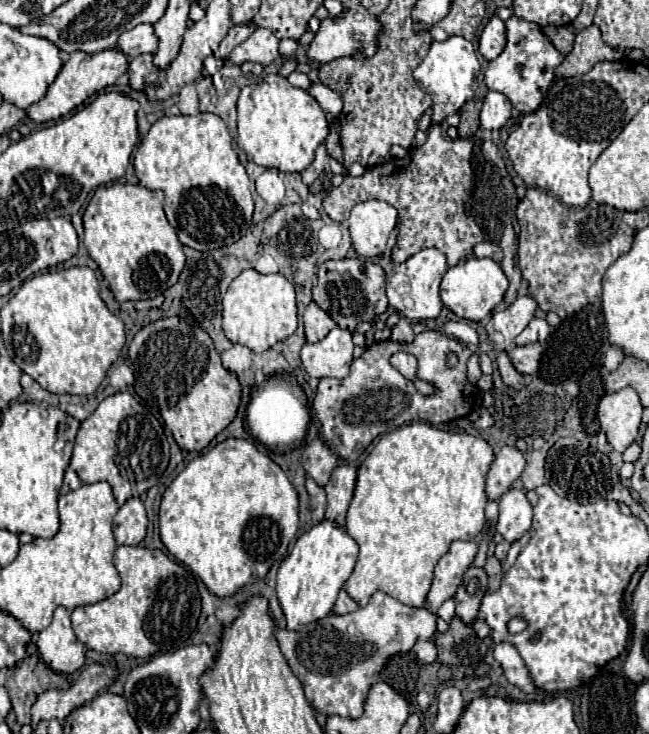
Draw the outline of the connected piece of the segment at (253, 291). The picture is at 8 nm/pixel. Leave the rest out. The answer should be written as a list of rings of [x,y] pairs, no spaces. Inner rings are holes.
[[[245,269],[235,277],[223,297],[223,331],[229,341],[263,353],[279,341],[291,337],[297,329],[295,287],[279,273],[261,275],[255,269]]]

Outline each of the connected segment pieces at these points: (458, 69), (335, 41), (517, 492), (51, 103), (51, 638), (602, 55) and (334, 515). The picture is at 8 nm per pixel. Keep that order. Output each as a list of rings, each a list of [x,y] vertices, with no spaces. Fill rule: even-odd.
[[[449,37],[443,43],[431,43],[427,57],[415,69],[415,79],[425,87],[425,91],[433,99],[433,121],[443,121],[447,115],[457,113],[465,101],[475,97],[473,84],[476,83],[477,77],[478,81],[484,78],[480,67],[473,43],[463,37]]]
[[[363,7],[345,9],[335,19],[327,17],[321,21],[321,27],[319,27],[313,43],[309,45],[307,57],[309,57],[309,61],[317,61],[317,63],[329,63],[329,61],[333,61],[337,57],[345,57],[345,55],[371,57],[377,51],[377,35],[379,33],[381,33],[381,23],[367,9],[363,9]]]
[[[509,489],[499,499],[499,521],[497,521],[497,533],[503,535],[505,541],[515,543],[521,539],[533,519],[533,507],[529,505],[525,493],[521,489]]]
[[[105,49],[99,53],[83,53],[83,51],[73,51],[69,53],[67,61],[63,63],[57,79],[49,85],[47,95],[29,107],[27,115],[35,121],[35,123],[43,123],[43,121],[53,121],[53,119],[61,119],[67,113],[71,113],[75,107],[83,105],[87,101],[87,97],[99,93],[101,89],[111,87],[129,67],[129,57],[123,55],[121,51],[115,49]]]
[[[57,607],[53,621],[39,633],[37,649],[43,661],[59,673],[75,673],[85,663],[85,645],[75,637],[71,627],[71,613]]]
[[[591,25],[575,35],[573,51],[555,69],[557,77],[575,77],[587,73],[599,61],[615,61],[615,49],[603,43],[597,25]]]
[[[341,463],[339,467],[335,467],[329,483],[325,485],[325,491],[327,491],[325,519],[331,519],[339,527],[345,525],[345,513],[353,497],[355,479],[357,479],[357,469],[353,465]]]

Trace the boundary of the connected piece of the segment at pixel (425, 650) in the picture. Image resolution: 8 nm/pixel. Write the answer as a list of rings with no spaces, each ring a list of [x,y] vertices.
[[[419,641],[413,651],[417,653],[417,659],[421,663],[433,663],[437,659],[437,649],[435,649],[435,643],[433,641]]]

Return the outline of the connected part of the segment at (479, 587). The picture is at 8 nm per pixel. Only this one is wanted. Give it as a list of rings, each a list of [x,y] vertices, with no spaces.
[[[469,567],[463,575],[463,581],[457,589],[455,603],[457,603],[457,617],[471,625],[479,613],[479,605],[483,595],[487,593],[487,573],[479,567]]]

